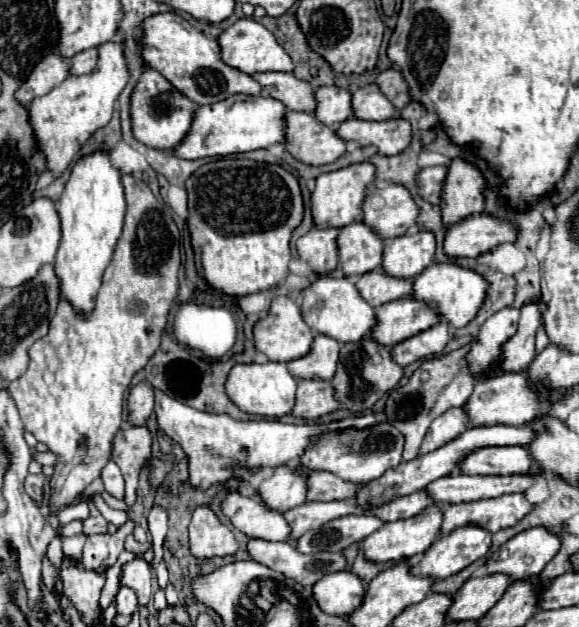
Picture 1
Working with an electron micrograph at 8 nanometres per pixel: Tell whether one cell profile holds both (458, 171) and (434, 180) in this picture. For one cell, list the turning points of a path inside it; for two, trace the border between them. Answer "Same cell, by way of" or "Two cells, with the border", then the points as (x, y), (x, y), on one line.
Two cells, with the border (440, 209), (444, 206), (443, 188), (444, 183), (447, 180), (448, 163)

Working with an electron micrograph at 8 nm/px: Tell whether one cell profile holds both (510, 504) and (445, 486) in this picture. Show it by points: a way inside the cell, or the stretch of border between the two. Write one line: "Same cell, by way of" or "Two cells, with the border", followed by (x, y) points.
Two cells, with the border (444, 505), (479, 501), (480, 499), (491, 499), (501, 497), (502, 495), (507, 495), (510, 493), (524, 493)

